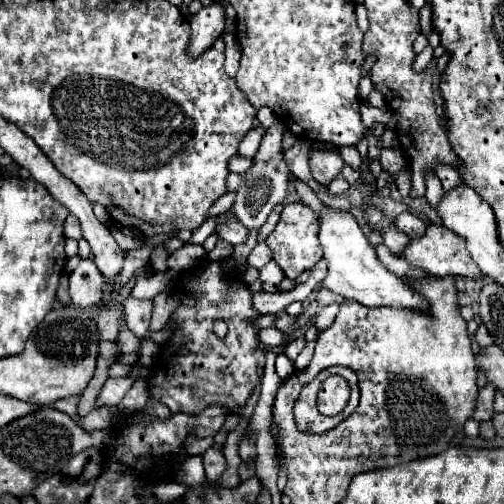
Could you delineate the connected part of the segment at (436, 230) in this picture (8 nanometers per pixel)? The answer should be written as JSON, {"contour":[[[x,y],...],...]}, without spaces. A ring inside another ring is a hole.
{"contour":[[[428,225],[422,239],[412,239],[406,245],[404,259],[426,269],[434,277],[468,277],[468,279],[482,279],[484,275],[478,271],[476,263],[470,259],[470,253],[466,251],[466,241],[462,241],[458,235],[454,235],[444,225]]]}

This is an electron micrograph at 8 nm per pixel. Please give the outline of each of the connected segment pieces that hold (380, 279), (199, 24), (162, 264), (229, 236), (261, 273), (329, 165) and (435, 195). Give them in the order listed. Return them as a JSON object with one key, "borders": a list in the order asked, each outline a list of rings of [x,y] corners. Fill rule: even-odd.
{"borders":[[[[324,207],[320,213],[320,245],[324,249],[324,259],[328,261],[328,277],[322,281],[322,287],[342,295],[344,299],[358,301],[364,307],[404,307],[430,313],[428,301],[378,261],[376,249],[368,243],[352,213]]],[[[212,1],[208,7],[202,7],[196,15],[190,17],[192,41],[188,53],[190,55],[204,53],[224,33],[224,25],[226,25],[226,11],[222,3]]],[[[158,245],[150,255],[150,265],[154,267],[154,271],[166,271],[166,259],[168,259],[168,253],[164,251],[162,245]]],[[[226,211],[226,213],[222,213],[222,215],[218,217],[216,233],[218,233],[218,237],[230,241],[232,245],[244,243],[244,241],[248,239],[248,229],[246,229],[230,211]]],[[[274,261],[266,263],[266,267],[258,269],[258,281],[268,283],[268,285],[278,285],[284,279],[284,273],[280,271],[280,267],[276,267]]],[[[314,145],[310,157],[310,169],[320,185],[330,185],[342,171],[342,167],[344,167],[342,157],[336,151],[322,151],[320,145]]],[[[426,173],[426,199],[428,199],[428,203],[432,207],[436,207],[442,195],[444,195],[444,189],[440,185],[440,179],[434,173]]]]}

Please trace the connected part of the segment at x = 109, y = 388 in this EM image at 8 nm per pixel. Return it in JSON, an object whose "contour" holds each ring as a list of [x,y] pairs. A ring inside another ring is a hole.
{"contour":[[[124,377],[124,379],[108,379],[102,387],[102,391],[96,397],[96,407],[114,407],[122,401],[122,397],[128,393],[132,387],[134,377]]]}

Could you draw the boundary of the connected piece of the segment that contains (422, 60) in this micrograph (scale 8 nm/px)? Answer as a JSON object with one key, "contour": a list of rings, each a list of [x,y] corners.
{"contour":[[[430,45],[426,46],[424,50],[416,56],[415,62],[413,64],[413,69],[415,72],[419,73],[423,71],[428,63],[433,58],[433,47]]]}

